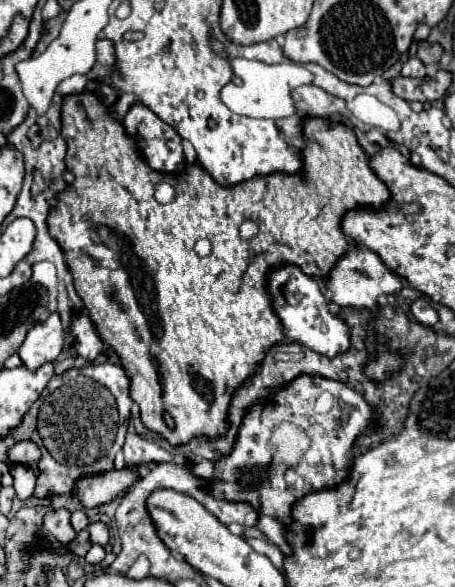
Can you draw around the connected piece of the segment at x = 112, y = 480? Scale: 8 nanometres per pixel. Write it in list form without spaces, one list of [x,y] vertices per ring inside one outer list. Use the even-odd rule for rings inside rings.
[[[124,468],[124,470],[110,470],[102,476],[86,476],[86,480],[78,480],[78,500],[88,506],[100,506],[122,492],[126,492],[136,482],[136,468]]]

